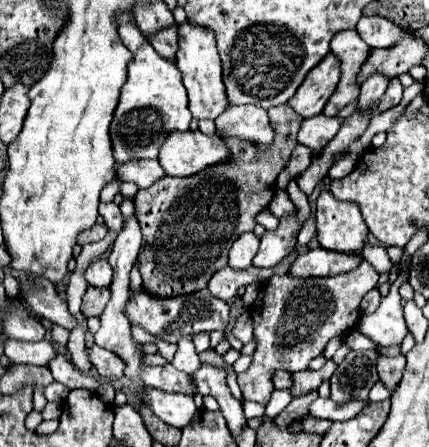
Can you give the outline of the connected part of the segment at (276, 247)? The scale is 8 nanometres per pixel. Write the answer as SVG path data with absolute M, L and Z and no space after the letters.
M298 210L292 214L286 214L280 218L280 224L276 230L266 230L260 242L260 250L254 256L254 266L258 268L272 268L278 266L282 258L286 258L294 246L296 246L296 236L300 232L298 224Z

